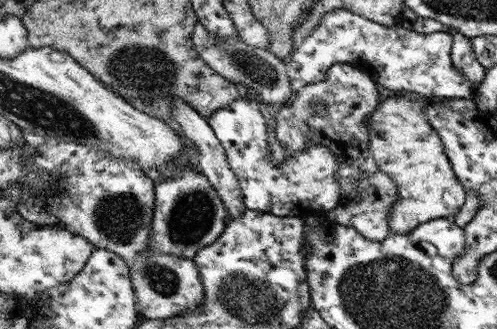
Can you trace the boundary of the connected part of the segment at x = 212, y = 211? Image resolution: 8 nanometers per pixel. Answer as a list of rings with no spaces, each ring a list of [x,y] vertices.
[[[186,166],[175,179],[162,179],[155,185],[155,207],[149,251],[192,258],[203,247],[214,243],[228,224],[226,204],[214,184],[204,174]]]

